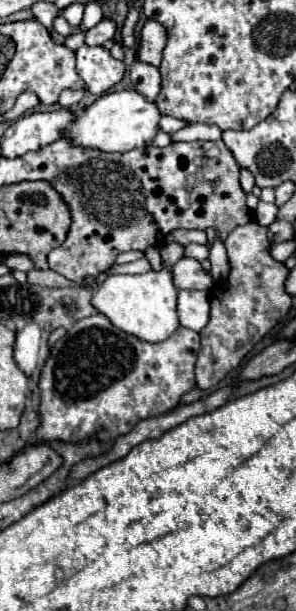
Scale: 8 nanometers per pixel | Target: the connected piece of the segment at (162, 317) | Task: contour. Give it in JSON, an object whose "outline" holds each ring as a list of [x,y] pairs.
{"outline":[[[169,270],[161,272],[147,272],[139,276],[125,276],[125,274],[115,274],[107,276],[103,284],[99,284],[93,292],[91,298],[93,308],[99,310],[109,322],[123,330],[125,334],[137,336],[139,340],[145,342],[163,342],[169,338],[177,328],[177,288],[173,286],[173,280],[169,278]]]}

